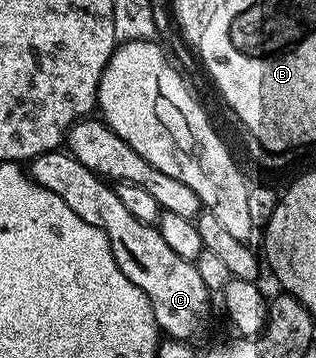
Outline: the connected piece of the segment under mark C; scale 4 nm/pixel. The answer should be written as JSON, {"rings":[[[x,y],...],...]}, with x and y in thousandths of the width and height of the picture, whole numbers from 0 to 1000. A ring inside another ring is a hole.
{"rings":[[[203,419],[152,422],[133,433],[117,433],[89,458],[89,497],[127,517],[133,534],[174,539],[212,573],[222,601],[247,601],[275,628],[301,628],[339,662],[351,684],[351,707],[364,718],[364,740],[453,818],[465,818],[465,841],[478,841],[478,863],[491,874],[506,933],[541,947],[576,953],[611,953],[620,936],[636,936],[649,925],[649,911],[661,902],[661,802],[649,793],[649,779],[636,771],[627,737],[604,723],[566,718],[566,707],[547,704],[528,687],[528,673],[497,648],[494,631],[478,623],[440,617],[427,595],[402,587],[402,573],[377,561],[367,531],[320,492],[304,489],[288,472],[275,472],[250,447]]]}

